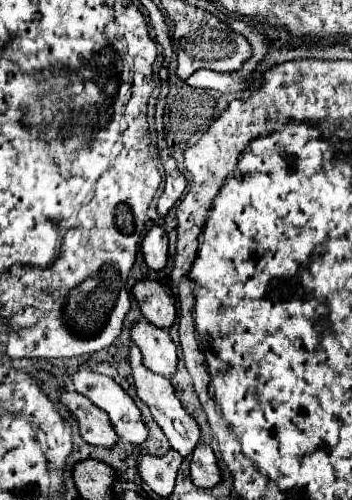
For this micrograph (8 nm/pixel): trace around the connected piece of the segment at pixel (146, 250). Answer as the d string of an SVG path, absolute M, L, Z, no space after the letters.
M155 224L143 238L141 242L141 252L143 252L143 258L147 262L149 268L153 270L161 270L167 262L167 246L169 240L167 240L167 234L165 234L165 228Z

